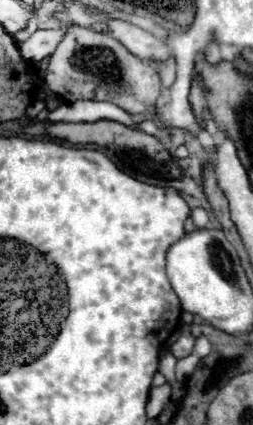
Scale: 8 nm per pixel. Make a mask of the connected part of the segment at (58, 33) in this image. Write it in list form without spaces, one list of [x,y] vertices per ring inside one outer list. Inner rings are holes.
[[[67,28],[33,32],[27,42],[19,44],[23,60],[27,60],[27,62],[41,62],[45,56],[55,52],[57,44],[65,38],[65,32],[67,32]]]

